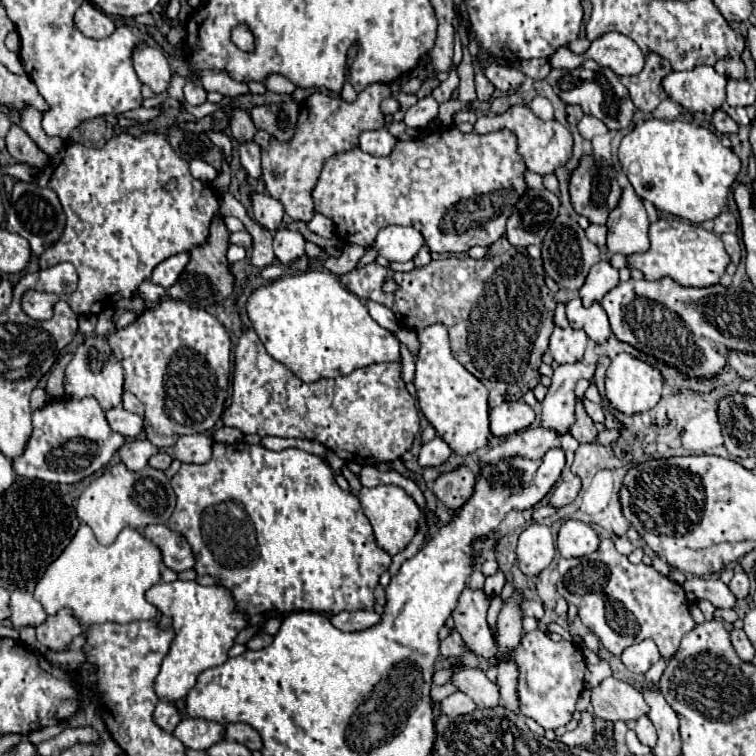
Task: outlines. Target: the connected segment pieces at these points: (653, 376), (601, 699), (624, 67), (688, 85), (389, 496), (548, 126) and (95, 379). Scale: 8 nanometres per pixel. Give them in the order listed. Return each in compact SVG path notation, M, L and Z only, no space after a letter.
M619 353L609 369L607 369L607 377L605 377L605 393L609 403L619 409L621 413L643 413L647 409L651 409L659 399L661 399L661 389L663 389L663 375L659 369L651 367L647 361L633 357L629 353Z
M615 677L603 679L591 695L595 715L609 721L635 721L649 711L643 695L629 683Z
M607 33L593 41L581 59L593 59L601 67L615 71L619 77L637 75L645 65L645 55L637 43L621 33Z
M699 65L691 71L673 71L663 79L665 93L681 107L691 111L713 113L725 101L727 79L713 67Z
M377 485L373 489L363 487L359 493L359 501L361 501L363 513L373 525L379 547L385 549L389 555L403 551L413 539L413 535L417 533L417 521L421 517L421 509L417 507L417 503L397 485Z
M515 105L515 107L511 107L509 111L501 113L501 115L481 115L475 123L475 133L481 133L481 135L493 133L493 131L499 131L499 129L509 129L517 135L519 153L523 155L527 169L539 173L541 177L555 173L555 169L565 165L573 155L573 137L571 137L571 133L557 121L541 121L525 105Z
M101 335L87 337L75 351L73 359L69 361L65 369L65 395L71 399L83 399L83 397L95 397L101 407L107 411L111 407L121 405L123 395L123 367L121 361L113 355L109 343Z

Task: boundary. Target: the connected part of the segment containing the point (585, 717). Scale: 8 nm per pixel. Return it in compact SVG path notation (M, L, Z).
M583 711L577 729L567 731L567 733L561 737L561 741L563 741L565 745L571 745L571 747L591 743L591 739L593 739L593 713L591 713L591 711Z

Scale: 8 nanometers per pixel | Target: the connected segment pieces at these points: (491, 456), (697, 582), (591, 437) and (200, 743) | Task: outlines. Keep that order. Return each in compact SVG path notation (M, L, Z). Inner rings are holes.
M527 427L525 431L513 433L511 439L507 437L505 443L489 449L479 465L483 463L497 463L503 457L529 457L529 459L541 459L549 449L561 445L561 435L553 435L553 431L545 431L545 427Z
M689 575L687 581L683 583L683 589L687 593L693 593L697 599L711 601L715 607L721 607L721 609L735 605L735 595L729 591L729 587L721 579Z
M577 401L577 421L575 421L575 425L571 427L569 433L571 433L579 443L595 443L595 441L597 441L595 423L593 423L593 419L585 413L581 401Z
M183 717L173 733L177 739L181 739L185 747L209 749L211 745L219 743L225 737L225 725L207 719Z

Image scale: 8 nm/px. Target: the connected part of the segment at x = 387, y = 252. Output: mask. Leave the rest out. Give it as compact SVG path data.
M389 225L375 239L375 249L387 261L411 261L423 247L423 235L413 227Z

